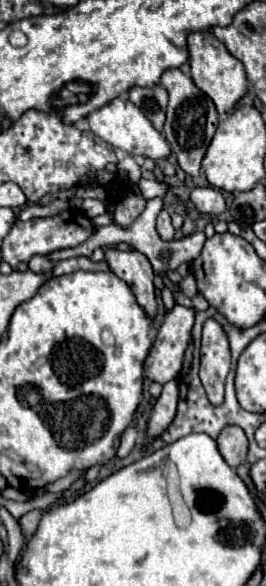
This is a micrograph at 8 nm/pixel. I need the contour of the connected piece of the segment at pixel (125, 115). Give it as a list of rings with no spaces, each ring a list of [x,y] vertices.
[[[117,97],[115,101],[107,103],[105,107],[89,113],[87,121],[89,121],[93,135],[101,137],[103,141],[113,145],[115,149],[121,149],[133,157],[141,155],[141,157],[151,157],[151,159],[163,159],[171,153],[171,149],[169,149],[167,141],[161,137],[161,133],[155,131],[151,121],[125,97]]]

